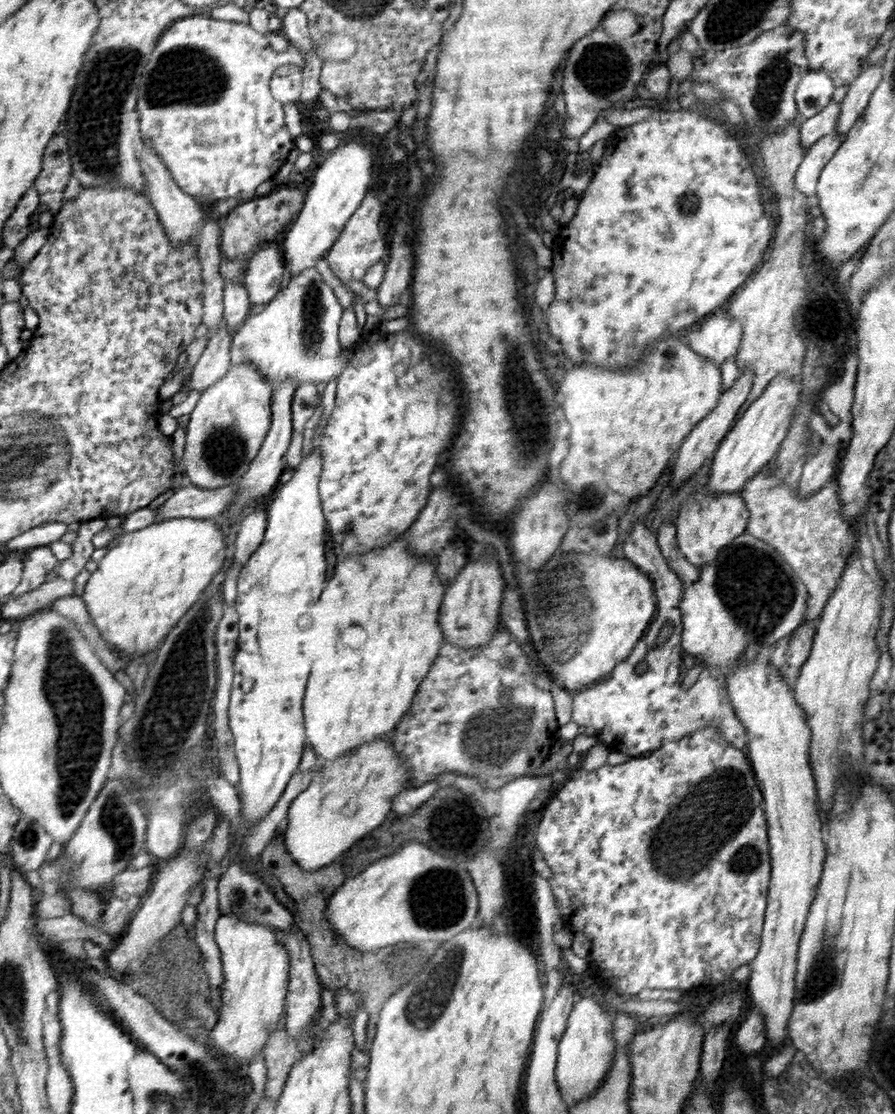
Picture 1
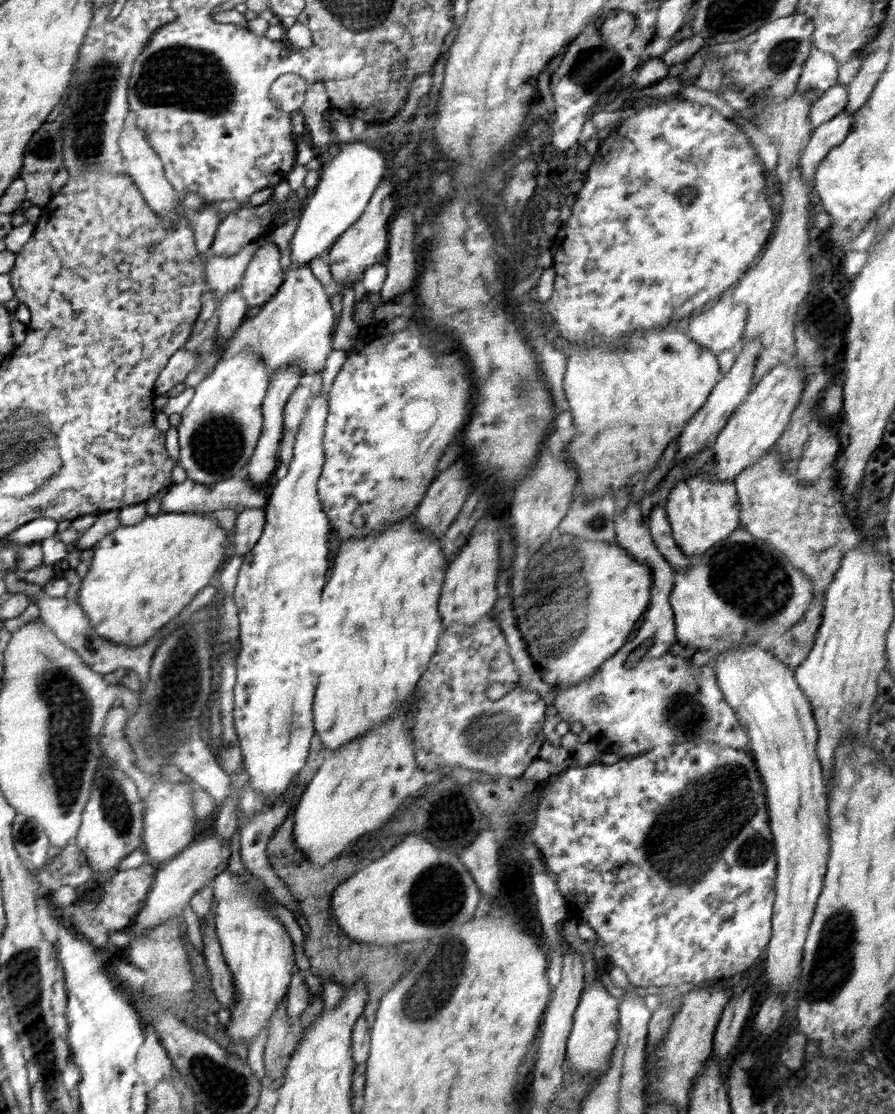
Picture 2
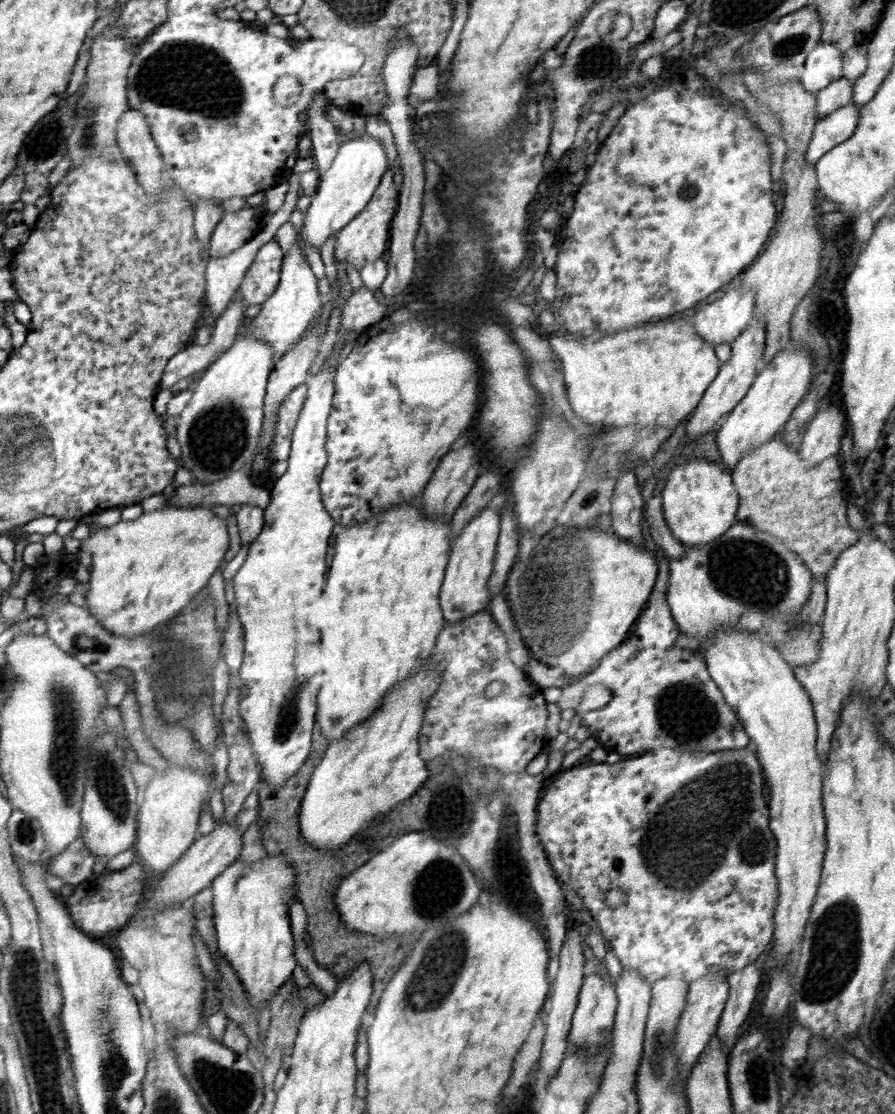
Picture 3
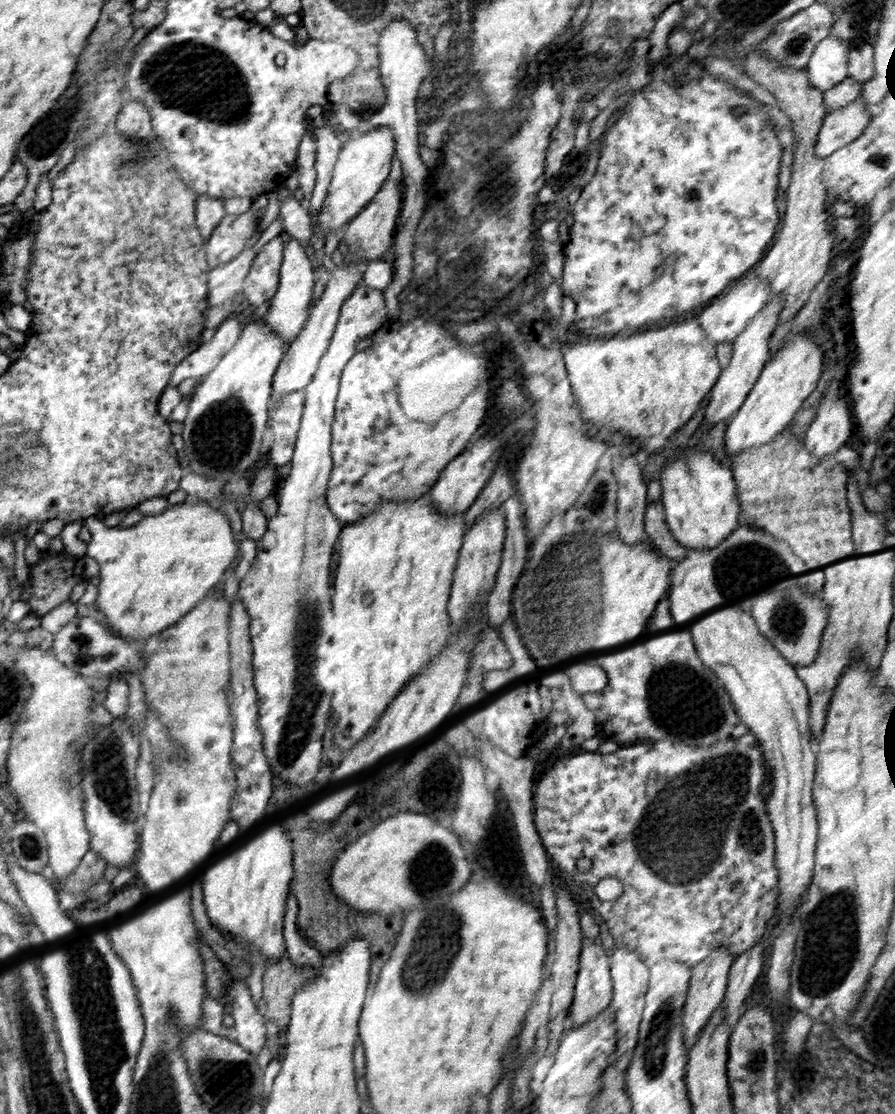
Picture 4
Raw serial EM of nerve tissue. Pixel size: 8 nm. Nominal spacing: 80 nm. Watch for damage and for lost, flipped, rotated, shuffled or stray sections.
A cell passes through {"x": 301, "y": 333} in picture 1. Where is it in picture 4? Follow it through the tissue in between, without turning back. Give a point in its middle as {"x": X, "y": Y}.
{"x": 288, "y": 312}

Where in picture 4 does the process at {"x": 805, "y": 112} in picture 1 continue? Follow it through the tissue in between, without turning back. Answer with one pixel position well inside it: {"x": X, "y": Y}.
{"x": 828, "y": 66}

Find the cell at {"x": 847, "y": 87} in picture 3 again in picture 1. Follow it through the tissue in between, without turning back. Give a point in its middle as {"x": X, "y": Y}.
{"x": 813, "y": 128}

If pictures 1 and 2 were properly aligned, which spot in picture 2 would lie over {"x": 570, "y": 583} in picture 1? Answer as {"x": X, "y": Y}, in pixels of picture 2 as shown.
{"x": 563, "y": 579}

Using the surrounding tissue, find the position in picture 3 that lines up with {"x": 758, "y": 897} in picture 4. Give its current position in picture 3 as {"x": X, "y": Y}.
{"x": 762, "y": 905}

